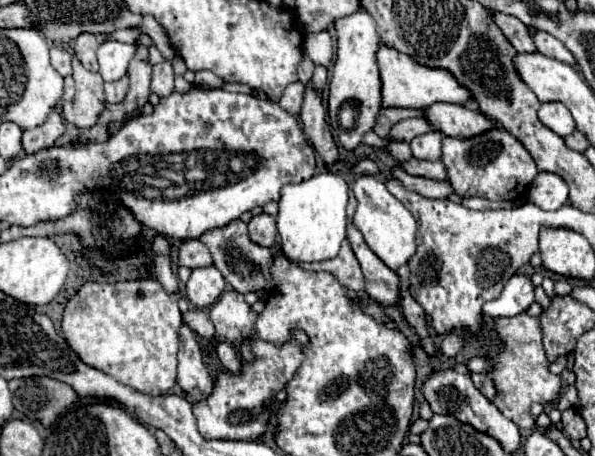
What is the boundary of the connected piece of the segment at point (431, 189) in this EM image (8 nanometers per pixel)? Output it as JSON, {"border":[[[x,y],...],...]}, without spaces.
{"border":[[[395,165],[391,169],[391,175],[407,189],[407,191],[415,191],[423,197],[429,197],[429,199],[445,199],[447,195],[453,193],[449,181],[431,181],[431,179],[425,179],[425,177],[413,177],[409,175],[403,167]]]}

